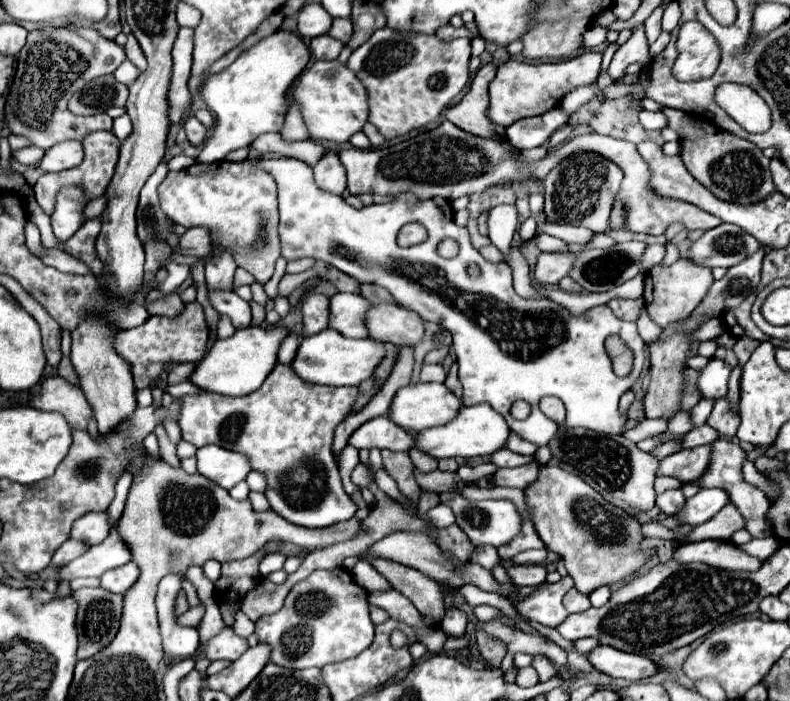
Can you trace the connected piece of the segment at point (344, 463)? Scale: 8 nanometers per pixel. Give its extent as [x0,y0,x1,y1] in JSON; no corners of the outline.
[338,447,359,491]

